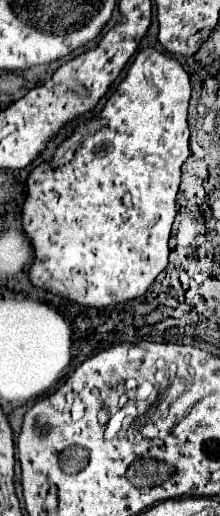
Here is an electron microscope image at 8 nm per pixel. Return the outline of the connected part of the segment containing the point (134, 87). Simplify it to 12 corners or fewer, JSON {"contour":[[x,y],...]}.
{"contour":[[144,47],[26,179],[34,287],[94,309],[168,265],[190,81]]}

